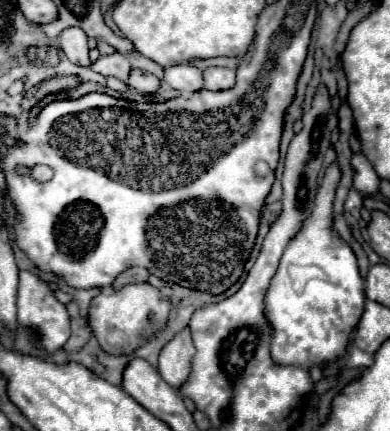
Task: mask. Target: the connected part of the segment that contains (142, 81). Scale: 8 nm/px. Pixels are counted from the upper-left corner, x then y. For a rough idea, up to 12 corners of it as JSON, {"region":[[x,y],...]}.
{"region":[[131,69],[127,85],[151,95],[159,79],[147,71]]}

